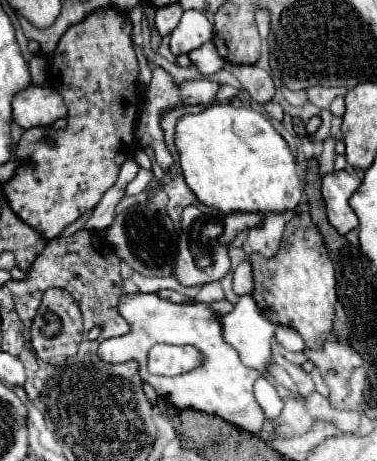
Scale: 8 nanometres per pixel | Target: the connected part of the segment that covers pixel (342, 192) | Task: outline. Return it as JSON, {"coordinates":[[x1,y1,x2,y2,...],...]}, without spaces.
{"coordinates":[[334,171,322,177,322,195,330,223,340,235,358,227,358,217,350,207,350,197,360,187,360,179,346,171]]}

